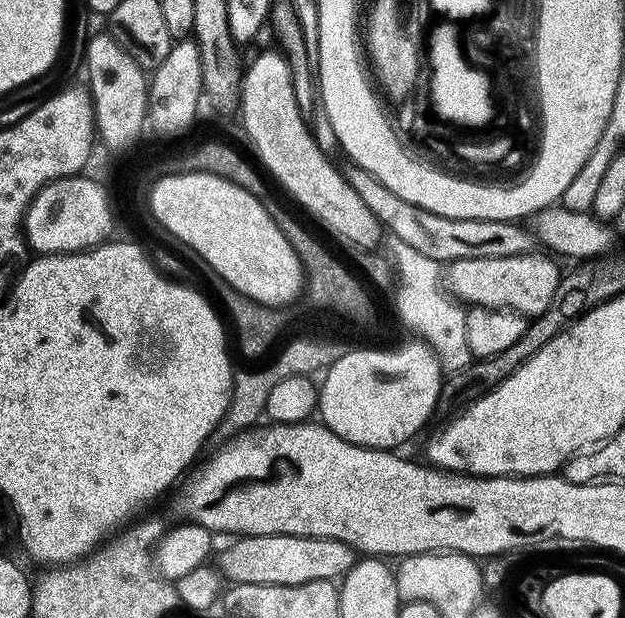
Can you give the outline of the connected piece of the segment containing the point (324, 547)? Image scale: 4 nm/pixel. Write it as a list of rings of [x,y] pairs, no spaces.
[[[249,535],[236,538],[219,555],[217,569],[232,584],[297,585],[317,579],[336,580],[352,568],[356,551],[334,539],[304,538],[302,535]]]

